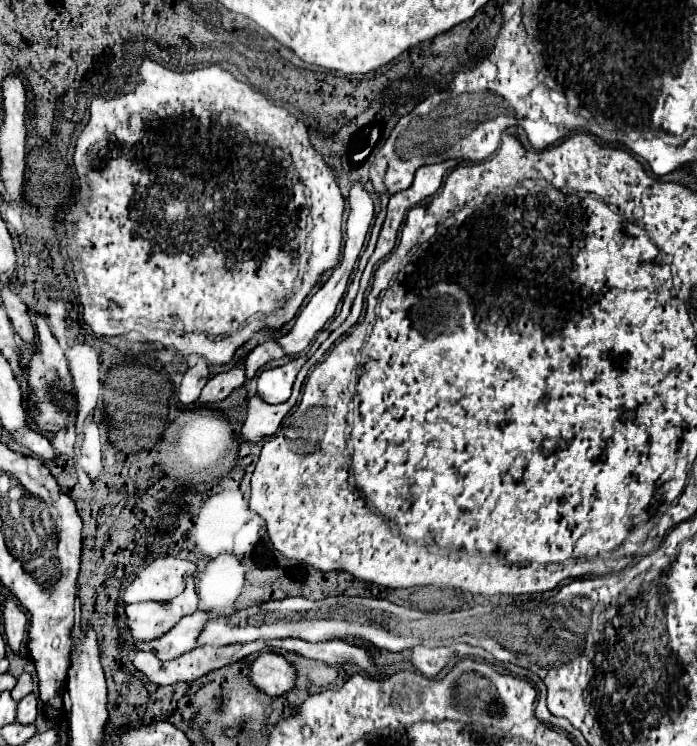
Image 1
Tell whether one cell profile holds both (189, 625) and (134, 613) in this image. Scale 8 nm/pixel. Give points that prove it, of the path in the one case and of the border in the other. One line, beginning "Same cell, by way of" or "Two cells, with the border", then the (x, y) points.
Two cells, with the border (153, 638), (160, 637), (162, 634), (167, 633), (167, 631), (171, 630), (172, 626), (175, 626), (184, 616), (196, 613), (197, 611)

